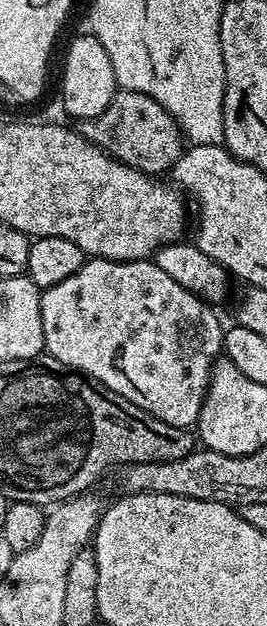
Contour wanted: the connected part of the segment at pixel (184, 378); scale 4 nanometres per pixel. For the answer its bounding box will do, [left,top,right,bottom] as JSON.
[41,258,223,429]

